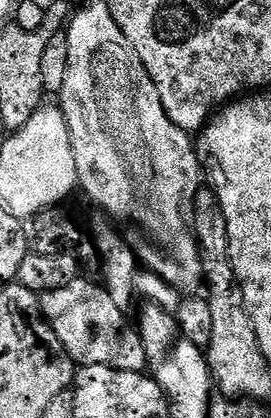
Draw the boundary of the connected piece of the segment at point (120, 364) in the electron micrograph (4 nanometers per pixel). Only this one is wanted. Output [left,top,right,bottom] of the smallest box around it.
[40,277,147,372]

